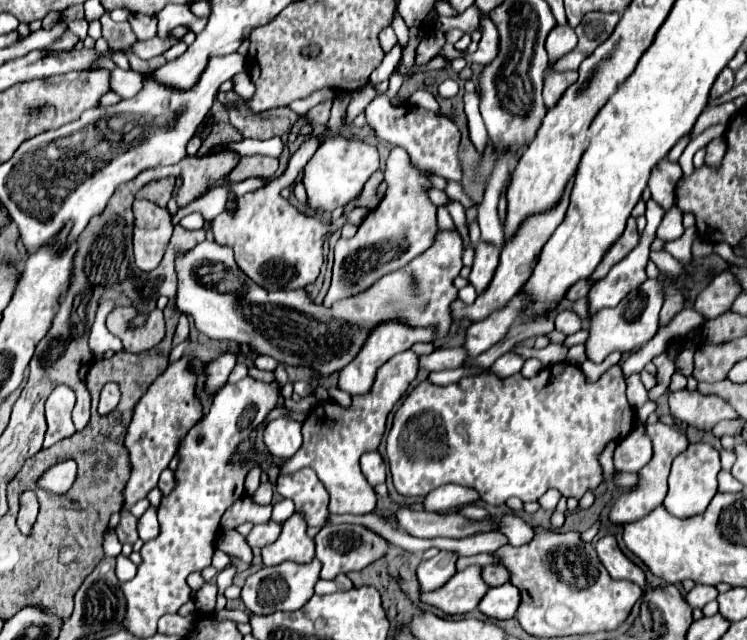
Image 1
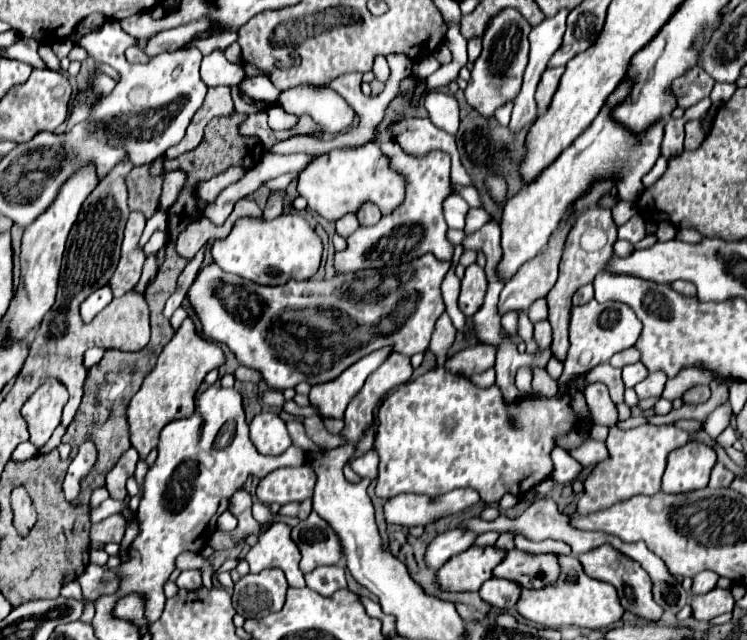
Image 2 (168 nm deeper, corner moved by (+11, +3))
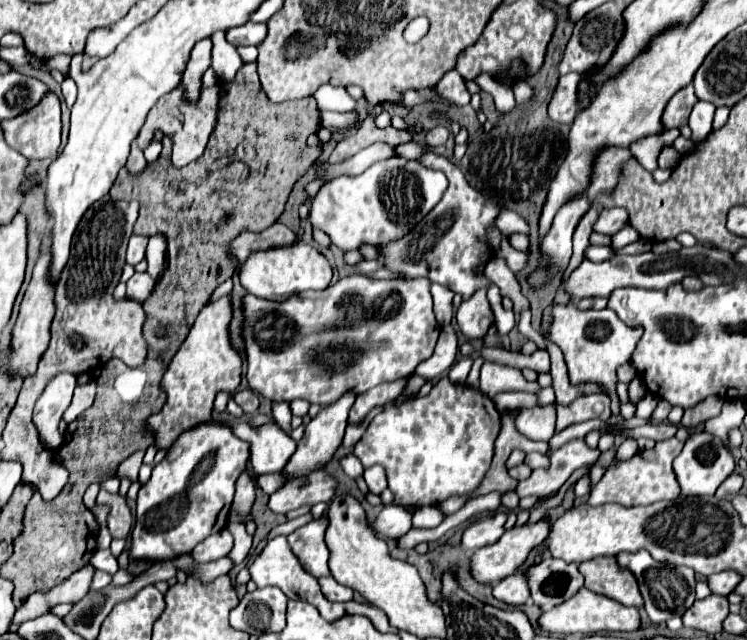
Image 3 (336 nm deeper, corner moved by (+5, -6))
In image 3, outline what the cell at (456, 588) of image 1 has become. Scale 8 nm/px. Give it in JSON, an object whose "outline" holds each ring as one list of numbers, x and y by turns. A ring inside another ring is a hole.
{"outline":[[539,521,535,525,523,525,523,527,513,527,509,531,503,533,503,537,487,547,481,547,473,553,471,561,469,561,469,573,475,575,475,581,479,583,487,583,487,585,495,585,497,581,509,577,511,573,515,573,519,569,519,565,527,559,529,551,533,547,537,547,545,537,549,535,549,523,547,521]]}

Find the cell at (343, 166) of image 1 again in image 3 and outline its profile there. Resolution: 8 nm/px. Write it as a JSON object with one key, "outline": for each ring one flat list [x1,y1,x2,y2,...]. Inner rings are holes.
{"outline":[[383,159,373,163,361,175,341,175,327,181,313,197,309,221,325,231,343,251,357,249,363,241,371,245,399,239,411,231,443,197,447,189,443,171,421,167,409,159]]}

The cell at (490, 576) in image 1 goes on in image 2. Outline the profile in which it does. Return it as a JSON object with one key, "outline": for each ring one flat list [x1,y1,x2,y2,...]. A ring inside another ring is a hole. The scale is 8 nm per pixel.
{"outline":[[511,550,507,558,493,570,499,578,519,582,523,588,541,590,553,586,561,574,557,556,551,554,529,554,523,550]]}

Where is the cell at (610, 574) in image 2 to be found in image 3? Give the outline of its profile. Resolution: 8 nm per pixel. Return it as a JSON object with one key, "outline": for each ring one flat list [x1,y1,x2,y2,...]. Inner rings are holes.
{"outline":[[595,557,579,565,585,577,585,587,593,593,611,597,627,607,643,607,643,597,635,575,629,569,621,569,615,557]]}

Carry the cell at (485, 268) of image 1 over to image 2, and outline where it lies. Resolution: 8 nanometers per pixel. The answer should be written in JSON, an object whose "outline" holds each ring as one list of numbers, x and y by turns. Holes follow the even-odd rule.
{"outline":[[471,264,465,270,465,278,461,280,461,296,459,296,459,308,465,316,473,316,481,308,485,290,487,290,487,280,483,268]]}

